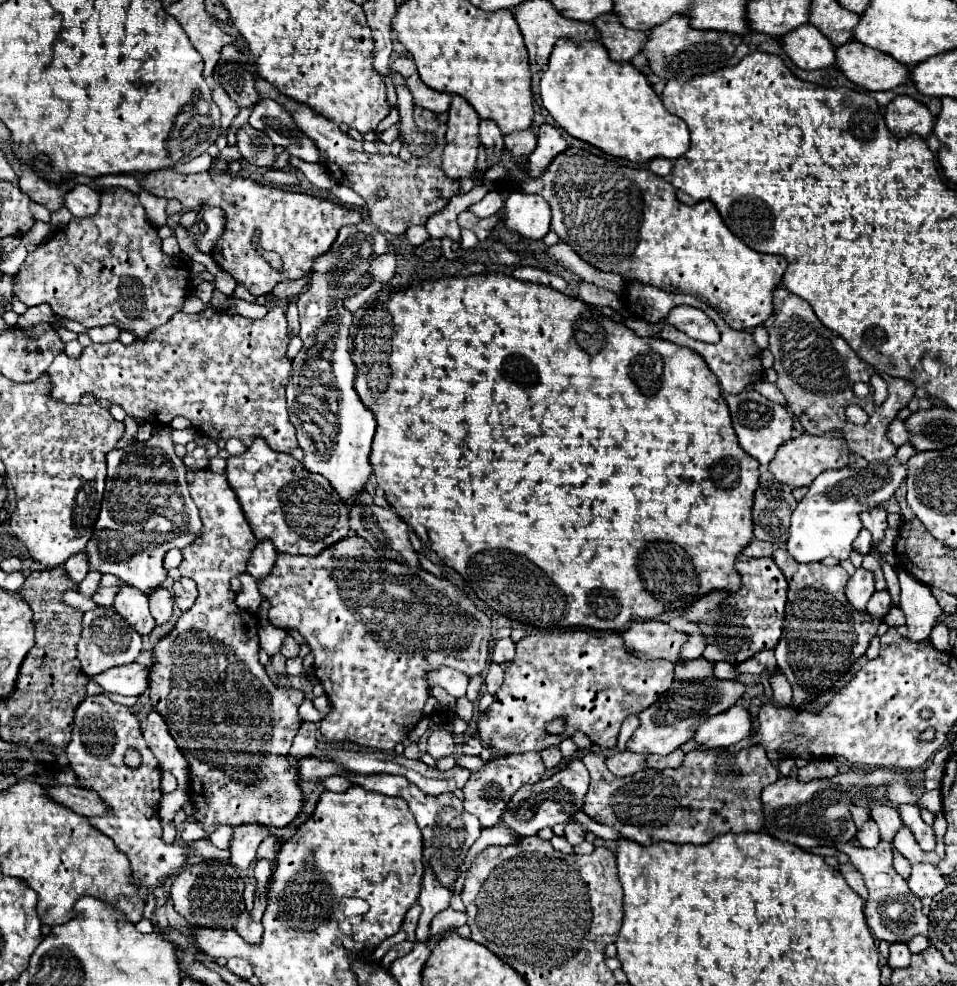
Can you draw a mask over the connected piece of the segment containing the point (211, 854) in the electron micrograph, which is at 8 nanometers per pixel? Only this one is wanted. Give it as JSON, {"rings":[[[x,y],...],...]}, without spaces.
{"rings":[[[200,839],[200,841],[194,841],[192,845],[190,845],[190,849],[192,851],[196,851],[196,853],[200,853],[204,859],[218,859],[218,861],[224,861],[224,863],[228,863],[228,851],[222,851],[222,849],[218,849],[218,847],[214,847],[212,843],[210,843],[210,839]]]}

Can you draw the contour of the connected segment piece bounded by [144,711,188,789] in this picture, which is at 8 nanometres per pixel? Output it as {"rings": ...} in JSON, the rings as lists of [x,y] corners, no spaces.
{"rings":[[[152,711],[146,715],[146,729],[144,729],[146,745],[152,749],[152,753],[160,761],[160,769],[168,771],[176,777],[178,787],[188,789],[188,763],[178,749],[176,741],[172,739],[164,719],[158,711]]]}

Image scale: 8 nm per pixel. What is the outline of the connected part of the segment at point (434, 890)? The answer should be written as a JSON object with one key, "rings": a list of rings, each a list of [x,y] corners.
{"rings":[[[430,869],[424,871],[424,879],[422,879],[422,891],[420,891],[420,899],[418,903],[422,905],[422,915],[416,927],[416,941],[420,943],[428,943],[430,933],[428,933],[428,923],[432,923],[434,915],[438,911],[444,911],[450,907],[450,889],[444,889],[434,873]]]}

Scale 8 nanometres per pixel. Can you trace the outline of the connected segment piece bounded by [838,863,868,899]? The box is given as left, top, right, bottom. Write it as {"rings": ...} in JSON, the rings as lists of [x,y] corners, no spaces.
{"rings":[[[844,863],[844,865],[838,865],[838,869],[844,873],[844,877],[846,877],[846,883],[860,895],[860,897],[868,897],[868,891],[866,891],[866,887],[864,887],[864,881],[860,879],[860,873],[856,871],[856,869],[852,869],[850,867],[850,863]]]}

